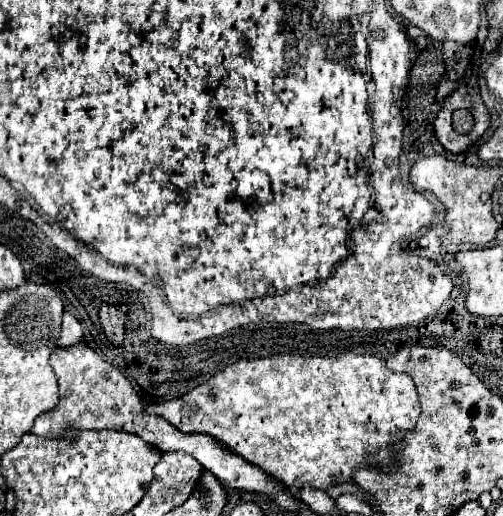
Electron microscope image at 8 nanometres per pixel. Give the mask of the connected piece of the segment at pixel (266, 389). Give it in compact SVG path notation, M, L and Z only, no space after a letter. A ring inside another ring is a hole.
M342 353L338 357L272 355L266 359L240 359L178 399L146 405L144 413L160 415L184 433L212 435L246 461L268 471L294 493L304 485L326 489L334 485L336 477L352 481L352 475L366 463L386 469L394 453L390 443L400 439L402 429L414 429L420 403L414 381L406 373L390 371L380 357L358 353ZM366 423L374 423L378 431L366 433Z

